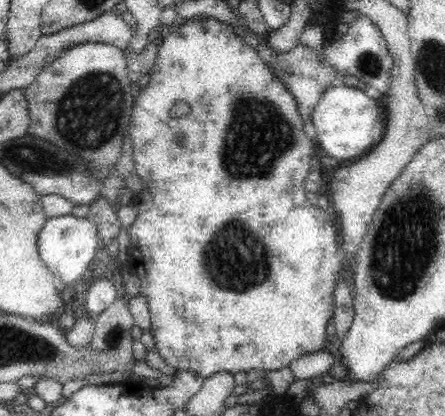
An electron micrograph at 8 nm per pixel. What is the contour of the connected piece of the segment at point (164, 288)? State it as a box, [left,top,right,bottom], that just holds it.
[127,16,342,381]

